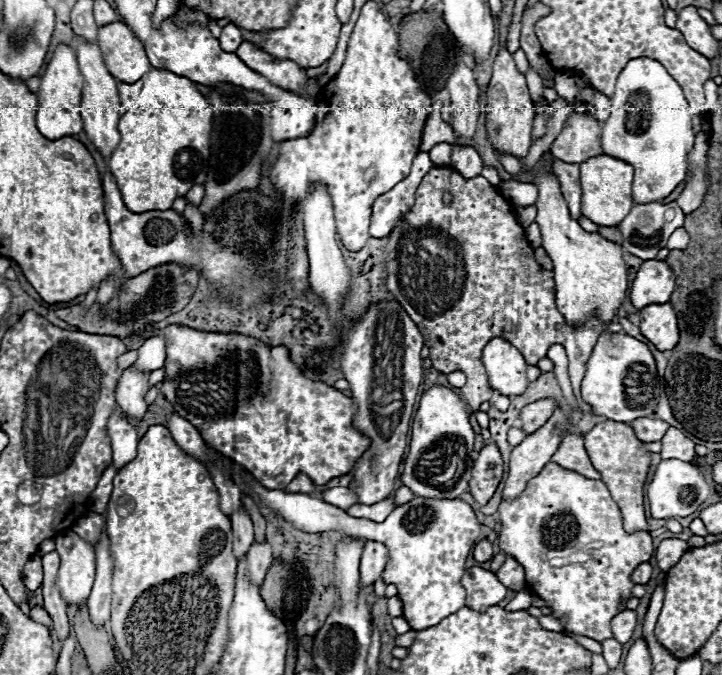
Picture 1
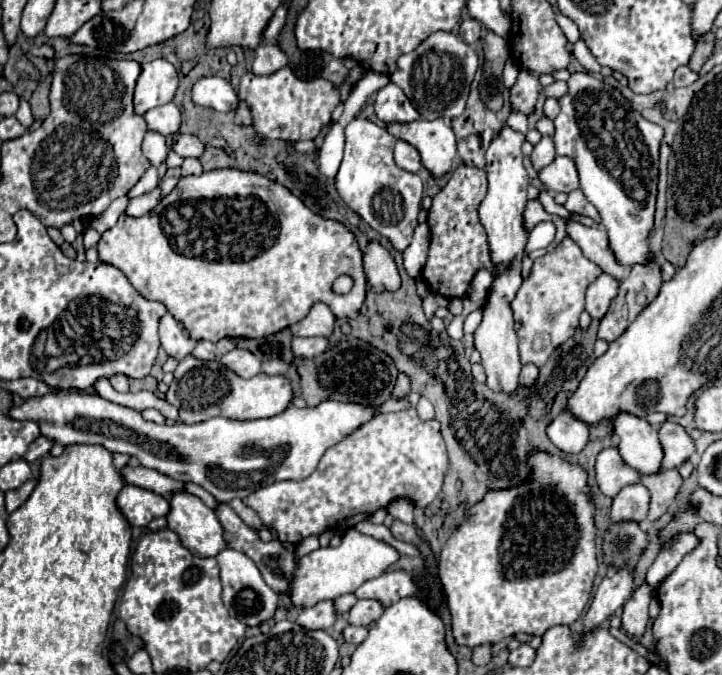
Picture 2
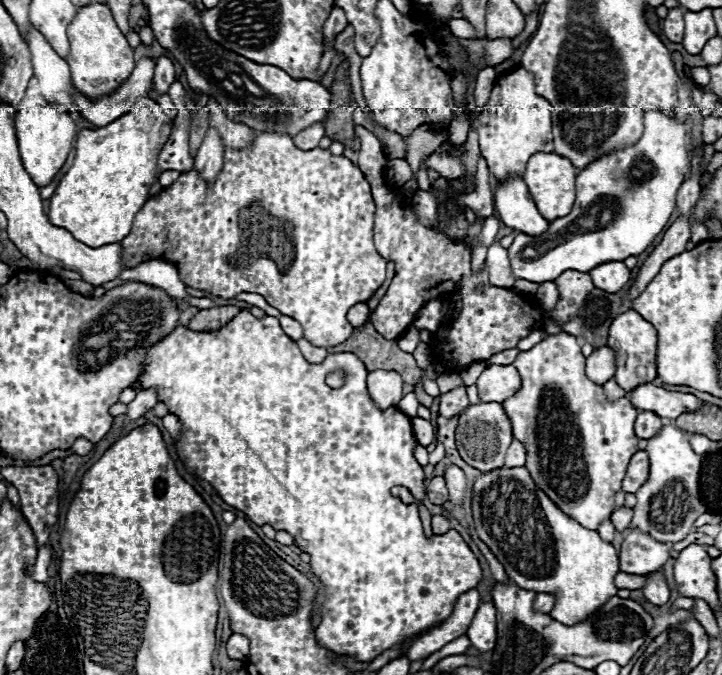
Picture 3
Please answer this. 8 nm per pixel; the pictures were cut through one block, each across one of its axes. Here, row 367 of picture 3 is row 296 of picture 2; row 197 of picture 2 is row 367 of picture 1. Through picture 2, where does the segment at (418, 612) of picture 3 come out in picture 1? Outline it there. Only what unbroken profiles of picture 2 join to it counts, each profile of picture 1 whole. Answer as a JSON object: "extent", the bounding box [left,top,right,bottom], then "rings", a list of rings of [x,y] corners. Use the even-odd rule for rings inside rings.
{"extent":[140,324,370,490],"rings":[[[170,324],[160,332],[156,332],[154,326],[146,326],[140,330],[140,336],[164,336],[168,342],[166,374],[160,390],[166,400],[172,402],[174,410],[190,420],[206,442],[216,446],[226,458],[242,464],[266,488],[282,490],[298,472],[304,472],[314,484],[324,486],[332,478],[348,474],[356,458],[370,444],[366,436],[352,428],[352,416],[356,412],[352,398],[324,382],[304,378],[284,346],[268,348],[250,336],[198,332],[180,324]]]}

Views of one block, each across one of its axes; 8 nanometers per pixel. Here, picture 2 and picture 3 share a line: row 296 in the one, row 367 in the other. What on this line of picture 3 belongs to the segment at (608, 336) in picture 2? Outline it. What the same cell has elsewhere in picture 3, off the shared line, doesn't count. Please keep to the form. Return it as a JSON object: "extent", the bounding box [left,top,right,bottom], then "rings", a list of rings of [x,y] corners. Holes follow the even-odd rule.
{"extent":[608,310,656,394],"rings":[[[626,310],[612,320],[608,330],[608,346],[614,350],[616,360],[614,380],[626,394],[630,394],[640,384],[652,382],[656,378],[656,330],[638,312]]]}

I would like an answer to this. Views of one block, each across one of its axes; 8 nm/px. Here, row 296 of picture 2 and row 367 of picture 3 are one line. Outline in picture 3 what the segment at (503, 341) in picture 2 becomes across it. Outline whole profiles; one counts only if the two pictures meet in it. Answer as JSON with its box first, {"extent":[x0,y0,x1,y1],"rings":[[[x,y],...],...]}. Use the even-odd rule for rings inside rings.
{"extent":[476,364,520,402],"rings":[[[512,364],[488,366],[476,380],[480,402],[504,402],[520,390],[520,376]]]}

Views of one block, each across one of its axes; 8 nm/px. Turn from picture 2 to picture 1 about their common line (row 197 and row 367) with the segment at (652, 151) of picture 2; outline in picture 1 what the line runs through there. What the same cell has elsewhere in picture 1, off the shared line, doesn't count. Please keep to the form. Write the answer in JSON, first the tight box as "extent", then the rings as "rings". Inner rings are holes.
{"extent":[580,330,658,424],"rings":[[[604,330],[588,358],[586,374],[580,384],[580,396],[596,416],[630,424],[636,418],[654,414],[658,404],[654,396],[654,384],[656,384],[656,362],[650,348],[628,334],[622,332],[614,334]]]}

